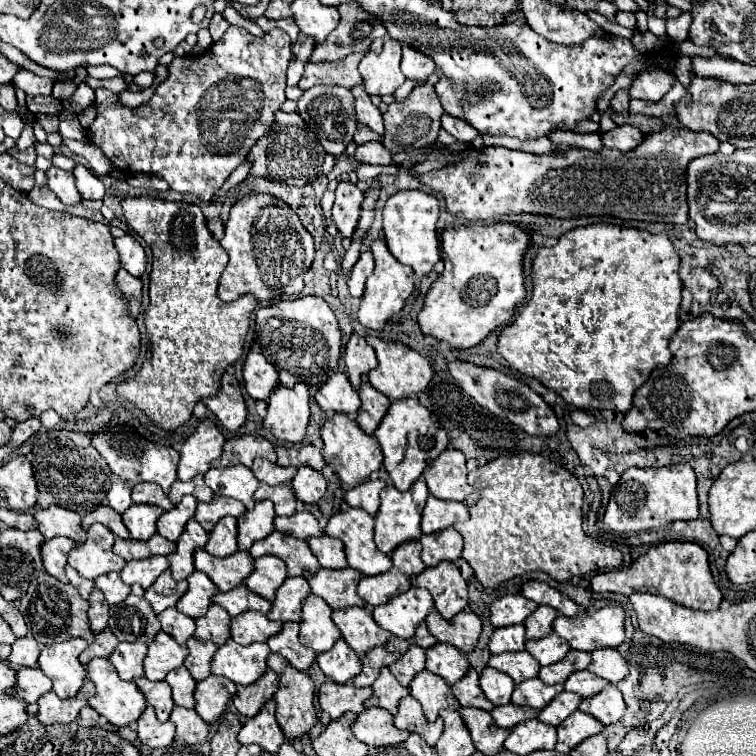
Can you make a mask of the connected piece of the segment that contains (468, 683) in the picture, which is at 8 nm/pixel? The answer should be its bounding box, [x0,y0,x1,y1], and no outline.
[452,669,494,711]

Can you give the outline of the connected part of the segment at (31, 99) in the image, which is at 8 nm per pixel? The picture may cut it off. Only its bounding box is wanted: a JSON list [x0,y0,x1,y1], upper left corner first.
[26,96,62,115]

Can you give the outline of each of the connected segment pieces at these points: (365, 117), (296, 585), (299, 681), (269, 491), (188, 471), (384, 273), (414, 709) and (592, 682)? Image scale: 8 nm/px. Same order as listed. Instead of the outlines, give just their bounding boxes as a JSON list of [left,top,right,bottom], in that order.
[[352,85,384,135],[268,577,310,621],[268,653,318,739],[254,483,296,517],[178,419,224,481],[358,237,414,329],[394,695,442,745],[564,671,608,697]]

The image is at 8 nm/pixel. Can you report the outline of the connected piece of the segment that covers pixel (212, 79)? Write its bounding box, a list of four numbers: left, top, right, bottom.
[88,25,292,201]

